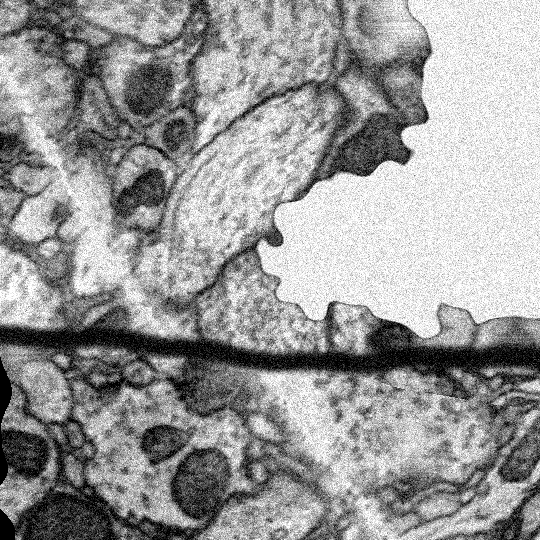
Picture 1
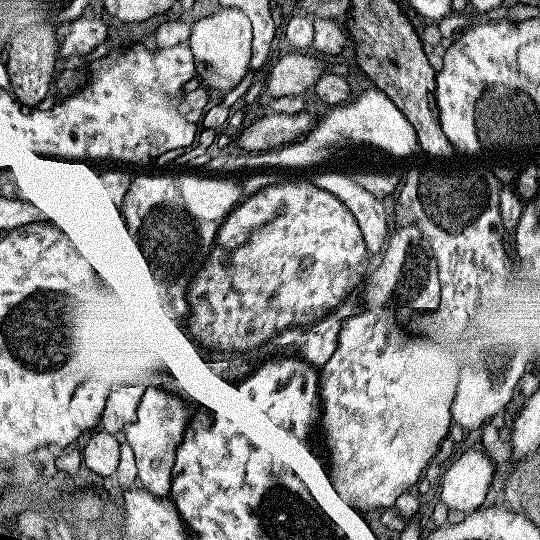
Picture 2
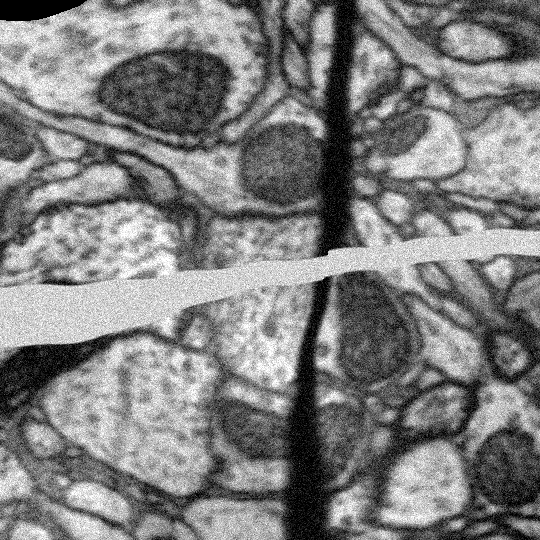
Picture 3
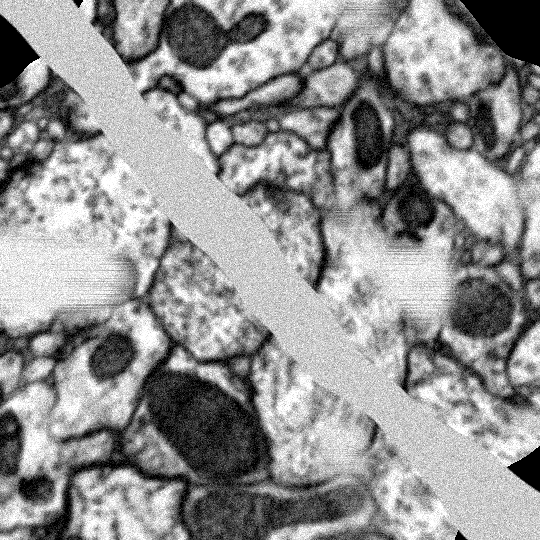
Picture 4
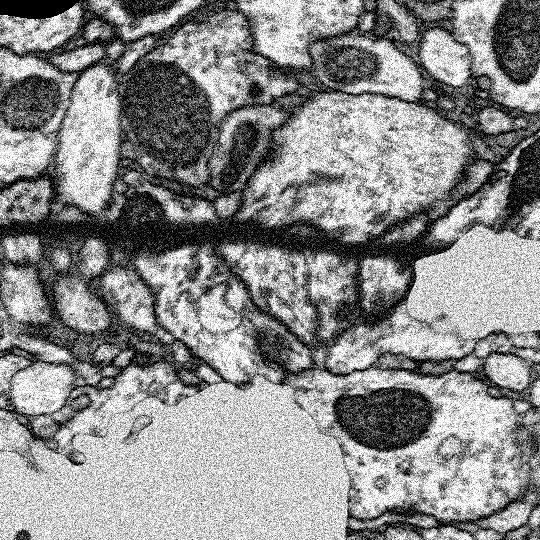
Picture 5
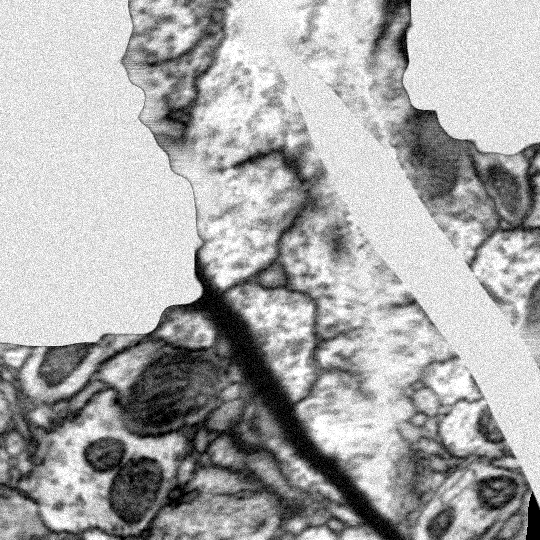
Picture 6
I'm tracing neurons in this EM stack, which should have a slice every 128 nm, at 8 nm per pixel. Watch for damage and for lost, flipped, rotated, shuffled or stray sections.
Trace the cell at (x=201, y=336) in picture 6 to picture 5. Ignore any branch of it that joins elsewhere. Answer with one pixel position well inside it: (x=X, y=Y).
(x=132, y=301)

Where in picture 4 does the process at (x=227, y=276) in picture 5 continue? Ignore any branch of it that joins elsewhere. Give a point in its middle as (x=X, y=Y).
(x=284, y=159)

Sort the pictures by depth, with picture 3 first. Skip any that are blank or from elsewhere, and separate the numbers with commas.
3, 2, 5, 4, 1, 6

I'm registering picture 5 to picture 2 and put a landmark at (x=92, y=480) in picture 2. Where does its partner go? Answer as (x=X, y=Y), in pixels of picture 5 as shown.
(x=525, y=371)

